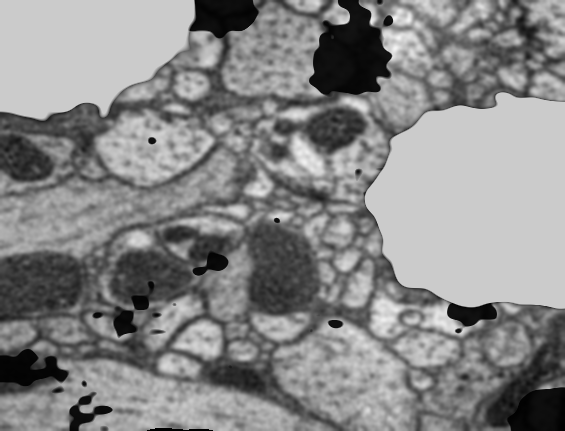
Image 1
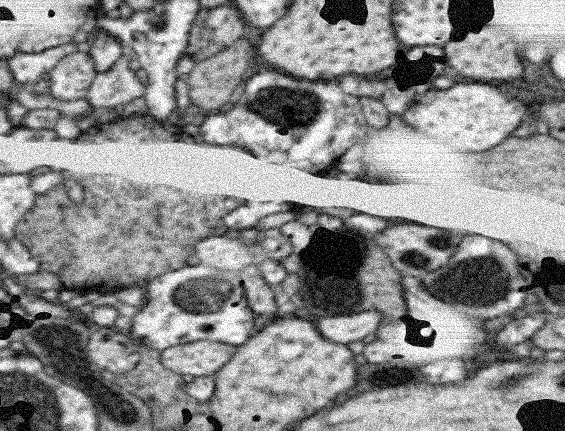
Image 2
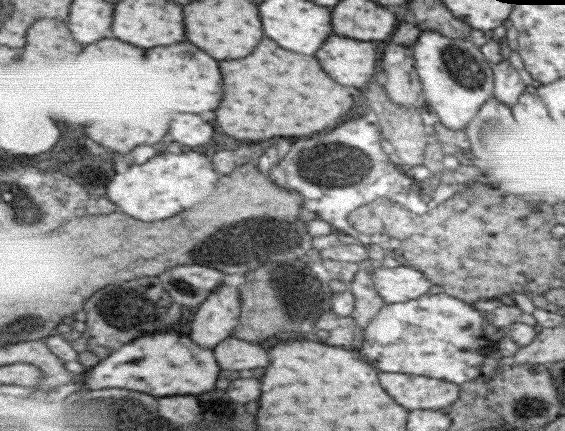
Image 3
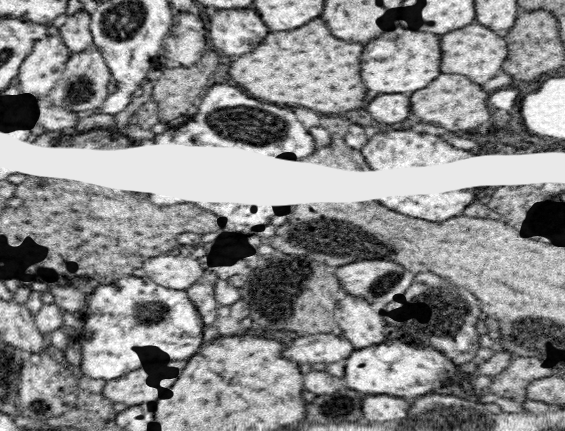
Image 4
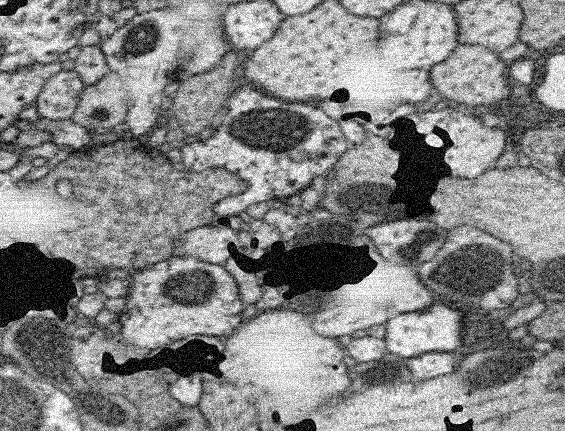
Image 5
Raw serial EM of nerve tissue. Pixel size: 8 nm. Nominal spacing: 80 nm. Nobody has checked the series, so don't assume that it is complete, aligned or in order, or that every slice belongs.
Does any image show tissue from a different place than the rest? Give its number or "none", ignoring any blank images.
none

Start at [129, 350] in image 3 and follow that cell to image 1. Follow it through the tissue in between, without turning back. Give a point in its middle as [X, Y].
[203, 339]

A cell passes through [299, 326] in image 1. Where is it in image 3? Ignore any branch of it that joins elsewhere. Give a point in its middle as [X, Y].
[233, 354]

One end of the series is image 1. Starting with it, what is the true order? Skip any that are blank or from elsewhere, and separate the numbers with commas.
1, 2, 5, 4, 3

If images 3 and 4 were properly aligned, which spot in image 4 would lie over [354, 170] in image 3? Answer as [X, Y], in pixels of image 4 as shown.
[227, 124]

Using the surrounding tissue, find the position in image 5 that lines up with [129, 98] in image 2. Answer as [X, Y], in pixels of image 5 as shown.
[113, 120]

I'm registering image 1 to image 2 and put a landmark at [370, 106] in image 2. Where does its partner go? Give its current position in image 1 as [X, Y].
[247, 127]

